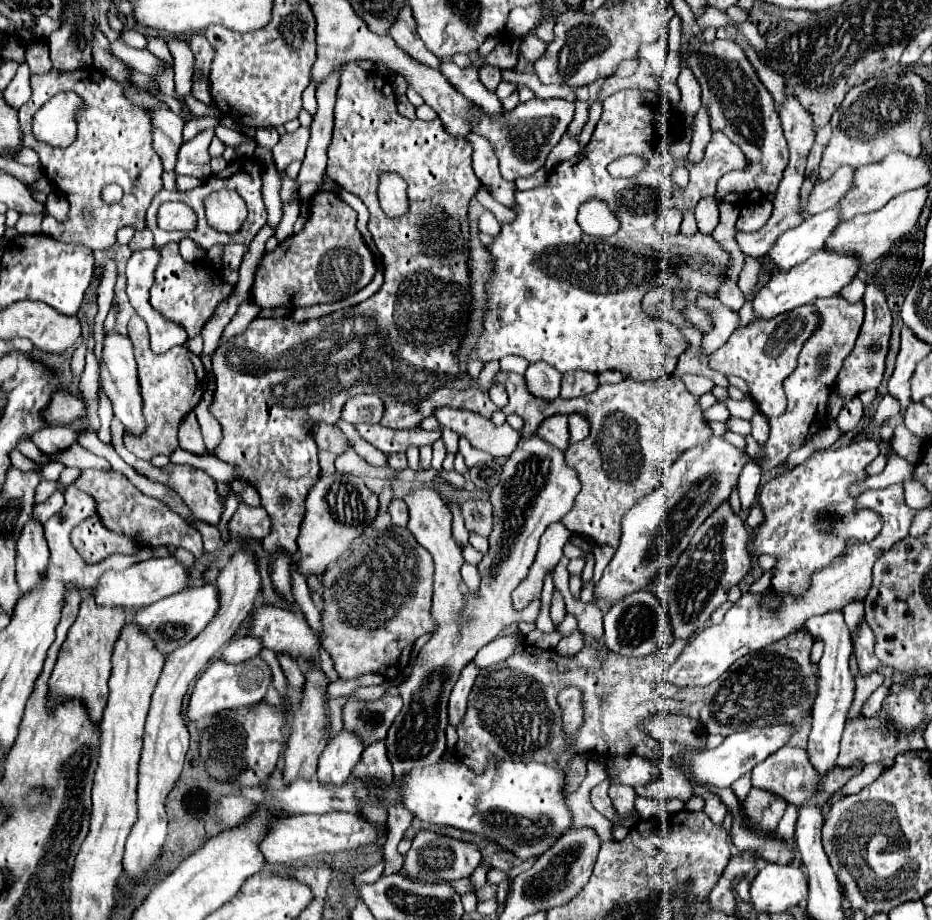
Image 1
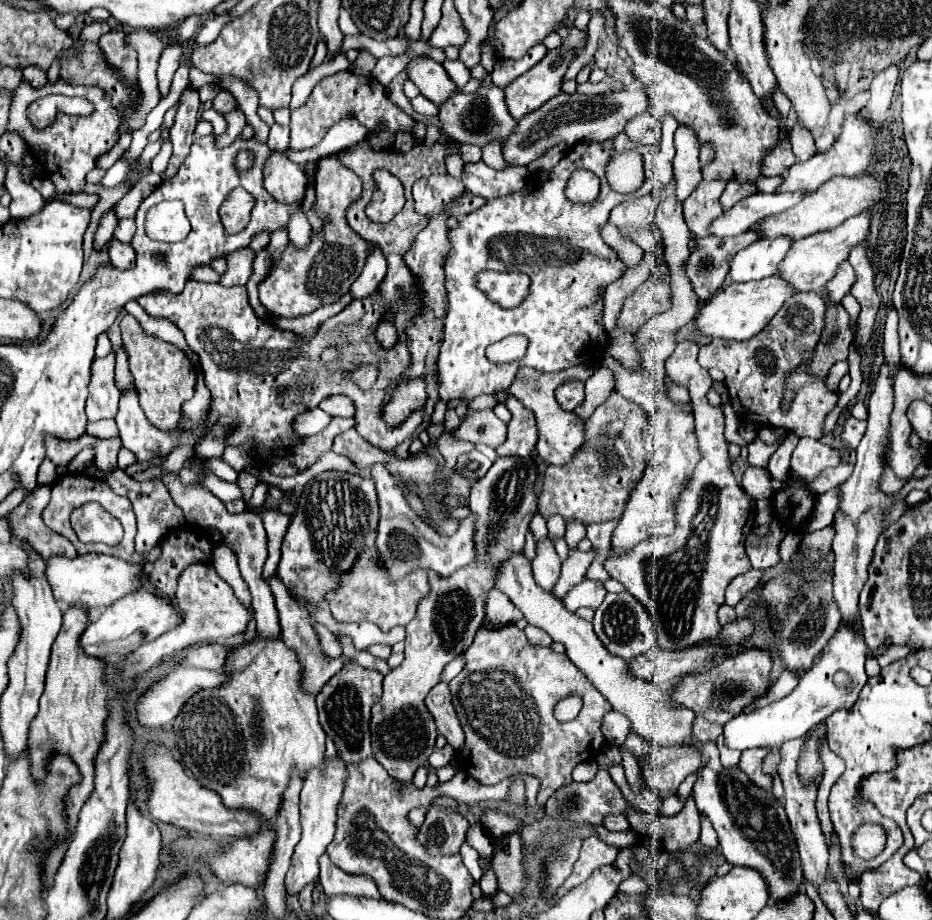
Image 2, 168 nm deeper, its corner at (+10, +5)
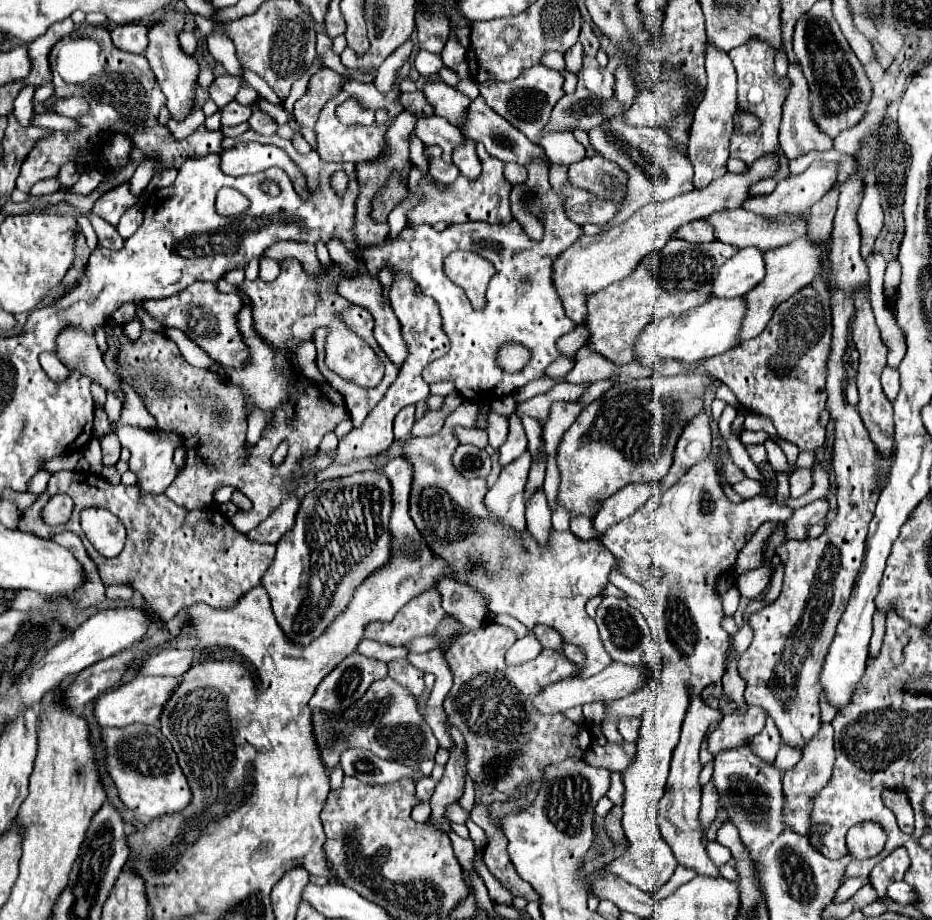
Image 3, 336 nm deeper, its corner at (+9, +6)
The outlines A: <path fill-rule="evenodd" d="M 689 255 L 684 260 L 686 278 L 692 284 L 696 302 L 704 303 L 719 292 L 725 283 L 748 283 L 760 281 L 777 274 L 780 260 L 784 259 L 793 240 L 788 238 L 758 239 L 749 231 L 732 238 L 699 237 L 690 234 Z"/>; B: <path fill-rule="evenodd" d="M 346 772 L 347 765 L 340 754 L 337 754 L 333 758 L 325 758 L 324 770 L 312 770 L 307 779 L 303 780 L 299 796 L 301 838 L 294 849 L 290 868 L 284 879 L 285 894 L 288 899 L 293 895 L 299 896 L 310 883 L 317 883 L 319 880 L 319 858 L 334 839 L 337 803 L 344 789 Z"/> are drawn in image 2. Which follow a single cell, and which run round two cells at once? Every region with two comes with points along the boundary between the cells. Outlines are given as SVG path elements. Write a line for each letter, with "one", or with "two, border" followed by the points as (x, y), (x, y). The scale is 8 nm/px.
A: two, border (758, 239), (738, 250), (731, 257), (726, 276), (728, 281)
B: one

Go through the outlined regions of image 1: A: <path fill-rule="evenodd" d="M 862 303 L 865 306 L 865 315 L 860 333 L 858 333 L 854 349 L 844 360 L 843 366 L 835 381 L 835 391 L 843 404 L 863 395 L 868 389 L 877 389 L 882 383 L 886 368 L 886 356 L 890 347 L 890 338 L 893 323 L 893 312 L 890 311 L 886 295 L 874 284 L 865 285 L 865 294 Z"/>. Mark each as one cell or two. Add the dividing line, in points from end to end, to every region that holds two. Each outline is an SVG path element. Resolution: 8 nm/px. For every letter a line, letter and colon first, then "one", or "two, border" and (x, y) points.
A: one

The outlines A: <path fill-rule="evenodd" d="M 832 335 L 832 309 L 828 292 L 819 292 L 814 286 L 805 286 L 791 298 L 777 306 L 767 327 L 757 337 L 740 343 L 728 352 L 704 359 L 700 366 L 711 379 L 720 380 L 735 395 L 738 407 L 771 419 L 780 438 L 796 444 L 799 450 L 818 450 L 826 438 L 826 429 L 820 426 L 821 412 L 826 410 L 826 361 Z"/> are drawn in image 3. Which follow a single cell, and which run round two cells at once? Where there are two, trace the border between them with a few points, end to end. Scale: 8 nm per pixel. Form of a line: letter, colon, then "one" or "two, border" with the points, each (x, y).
A: one

